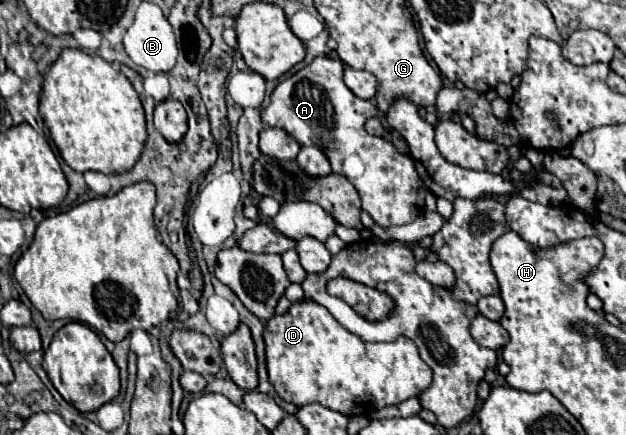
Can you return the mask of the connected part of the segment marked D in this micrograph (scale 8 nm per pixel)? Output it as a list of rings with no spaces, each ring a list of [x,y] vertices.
[[[301,299],[297,303],[291,303],[285,315],[273,315],[267,321],[263,339],[265,339],[269,381],[283,401],[293,403],[297,407],[319,403],[347,417],[371,415],[381,407],[397,405],[409,397],[419,397],[431,385],[431,369],[419,357],[419,351],[411,339],[401,335],[389,343],[363,341],[361,337],[341,327],[337,319],[323,305],[311,299]]]

